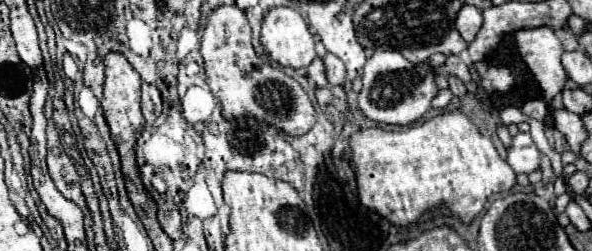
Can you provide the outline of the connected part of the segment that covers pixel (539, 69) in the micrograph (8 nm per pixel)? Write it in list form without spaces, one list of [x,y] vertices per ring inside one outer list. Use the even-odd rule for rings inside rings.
[[[550,27],[516,31],[516,47],[528,69],[534,73],[544,95],[552,99],[566,83],[566,71],[560,63],[564,53],[560,39]]]

